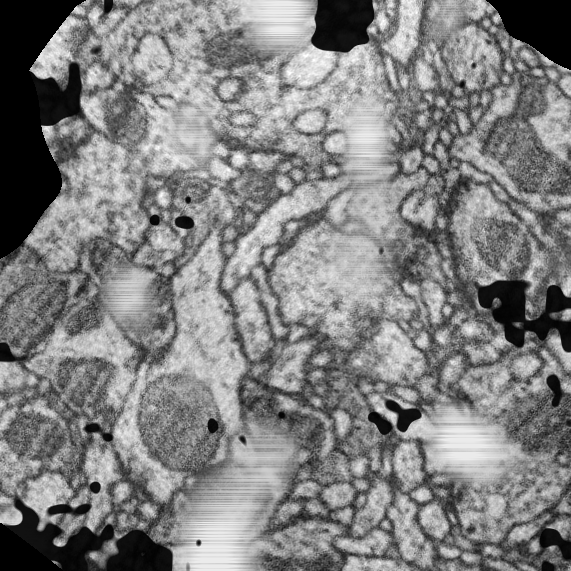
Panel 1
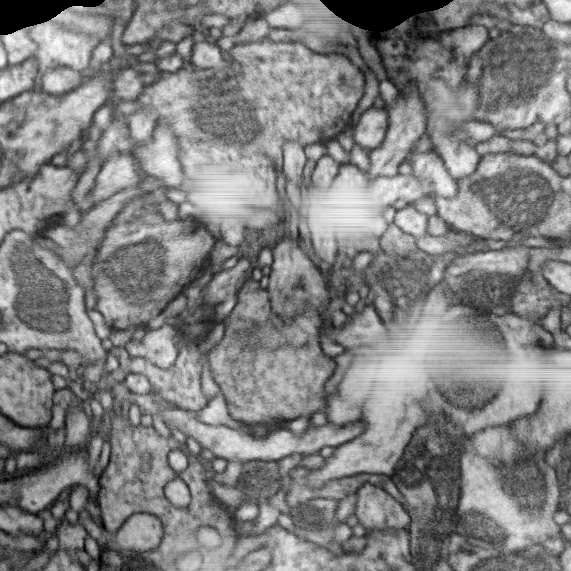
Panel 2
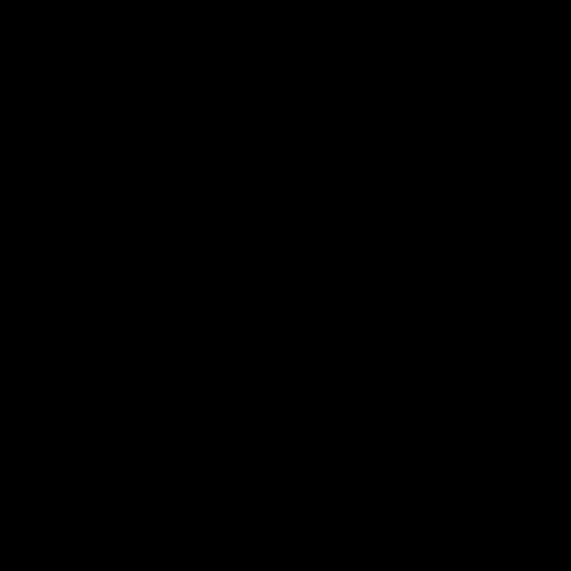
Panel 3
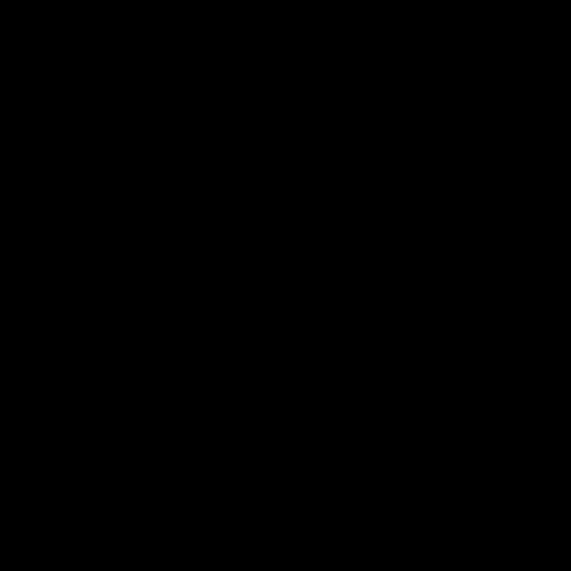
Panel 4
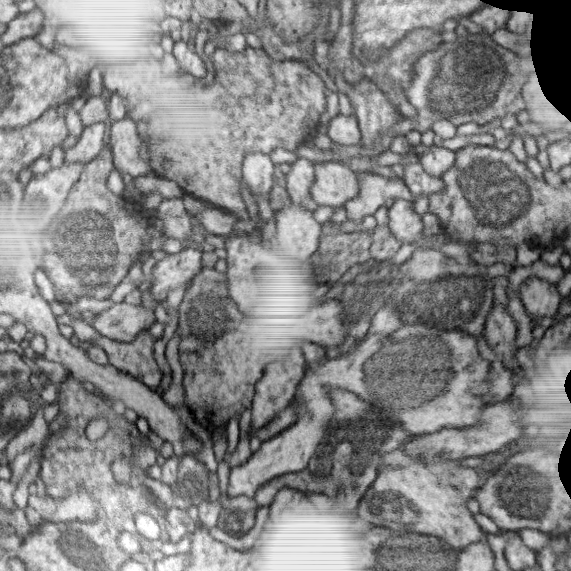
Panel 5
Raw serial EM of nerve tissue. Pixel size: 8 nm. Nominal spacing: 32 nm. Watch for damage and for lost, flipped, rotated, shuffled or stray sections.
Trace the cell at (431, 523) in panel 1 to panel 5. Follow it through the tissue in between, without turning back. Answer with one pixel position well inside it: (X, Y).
(345, 131)

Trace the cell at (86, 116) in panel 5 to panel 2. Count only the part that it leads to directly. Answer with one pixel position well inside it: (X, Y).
(115, 141)

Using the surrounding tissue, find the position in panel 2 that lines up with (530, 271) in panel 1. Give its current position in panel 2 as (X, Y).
(133, 238)

